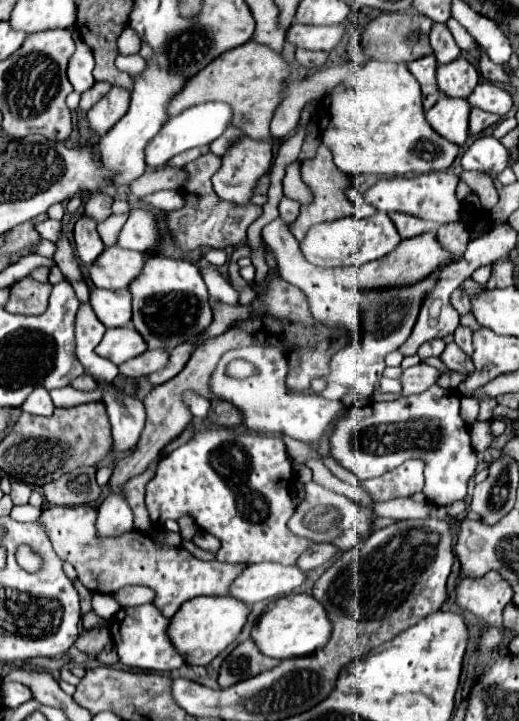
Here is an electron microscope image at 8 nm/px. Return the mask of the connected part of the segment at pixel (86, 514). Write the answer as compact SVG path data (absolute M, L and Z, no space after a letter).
M50 505L38 517L38 523L44 527L56 555L62 561L68 561L76 573L78 581L90 589L92 593L112 593L124 585L146 585L156 597L154 605L168 619L180 609L180 605L188 599L200 595L228 595L230 583L244 569L242 565L230 565L220 561L200 561L192 557L182 547L160 547L152 541L152 537L130 531L122 537L106 539L96 535L96 509L88 505L78 507L58 507Z

